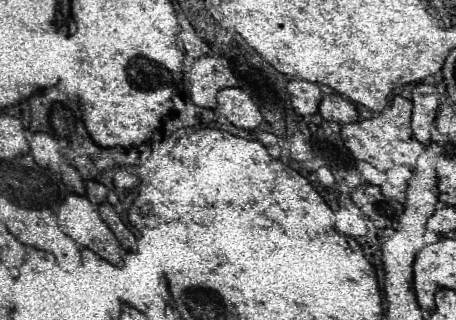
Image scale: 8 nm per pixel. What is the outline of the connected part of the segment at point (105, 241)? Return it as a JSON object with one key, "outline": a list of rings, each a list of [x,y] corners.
{"outline":[[[70,194],[66,198],[66,202],[62,202],[62,208],[58,208],[58,214],[56,214],[58,224],[60,228],[72,238],[76,240],[80,246],[84,248],[90,248],[94,250],[100,258],[108,260],[110,264],[114,266],[120,266],[122,264],[122,246],[118,242],[118,238],[114,236],[114,232],[108,228],[108,224],[102,220],[98,208],[84,196],[78,194]]]}

